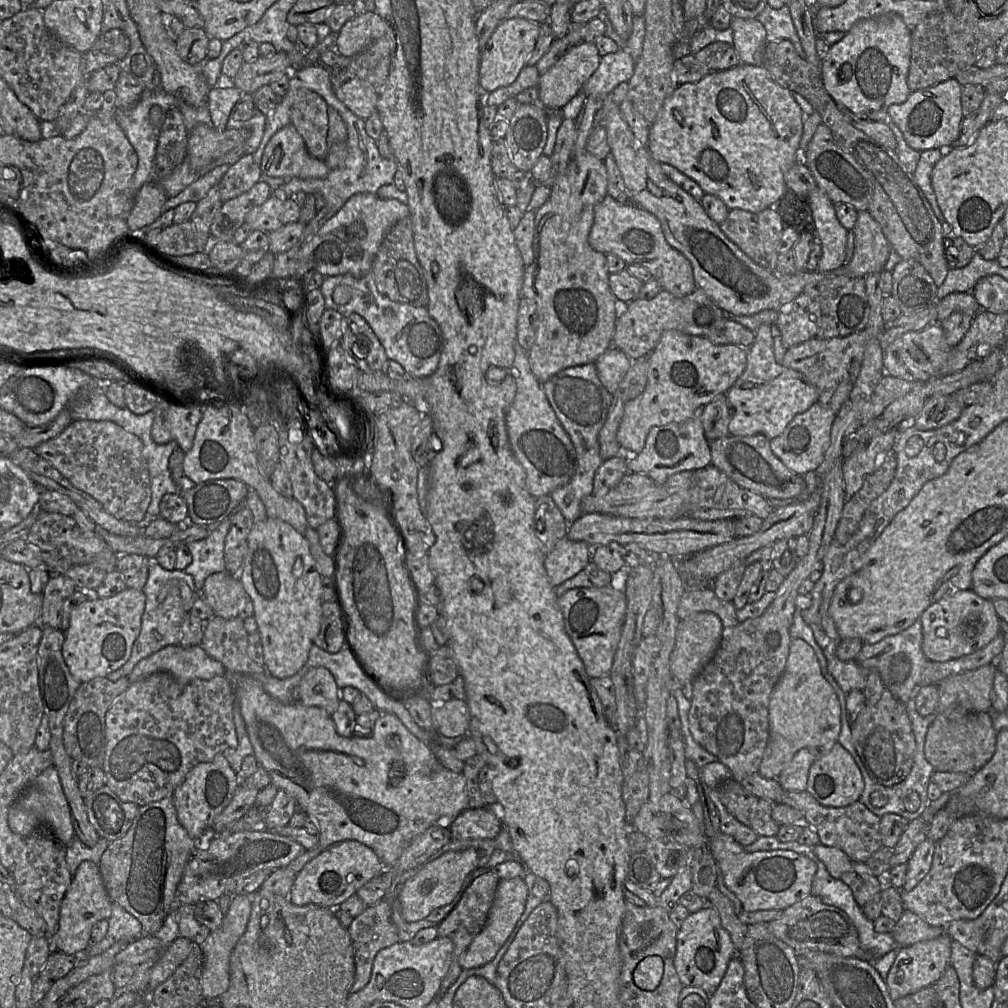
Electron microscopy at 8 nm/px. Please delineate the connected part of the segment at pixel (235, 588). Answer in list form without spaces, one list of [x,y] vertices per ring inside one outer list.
[[[224,571],[209,575],[198,595],[212,608],[214,616],[230,619],[237,617],[240,601],[247,594],[238,576]]]

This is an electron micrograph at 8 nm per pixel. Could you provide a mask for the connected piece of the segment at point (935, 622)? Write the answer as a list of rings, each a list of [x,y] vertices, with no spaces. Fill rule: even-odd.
[[[973,590],[948,593],[931,604],[920,616],[922,650],[929,661],[946,662],[974,653],[1000,635],[1000,618],[992,600],[978,596]]]

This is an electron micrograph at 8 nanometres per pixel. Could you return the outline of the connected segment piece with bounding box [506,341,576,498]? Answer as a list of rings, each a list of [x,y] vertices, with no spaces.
[[[518,341],[514,349],[516,394],[506,412],[506,426],[511,449],[526,473],[526,488],[533,497],[538,498],[550,495],[571,480],[576,469],[576,451],[551,407],[542,383],[531,369],[528,352]]]

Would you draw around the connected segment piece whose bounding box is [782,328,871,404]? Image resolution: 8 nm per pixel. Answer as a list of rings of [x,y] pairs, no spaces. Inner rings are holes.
[[[866,328],[845,337],[822,339],[816,336],[789,347],[782,364],[804,374],[816,387],[819,394],[818,402],[828,404],[840,383],[843,380],[851,380],[850,366],[853,361],[862,361],[870,339],[870,333]]]

